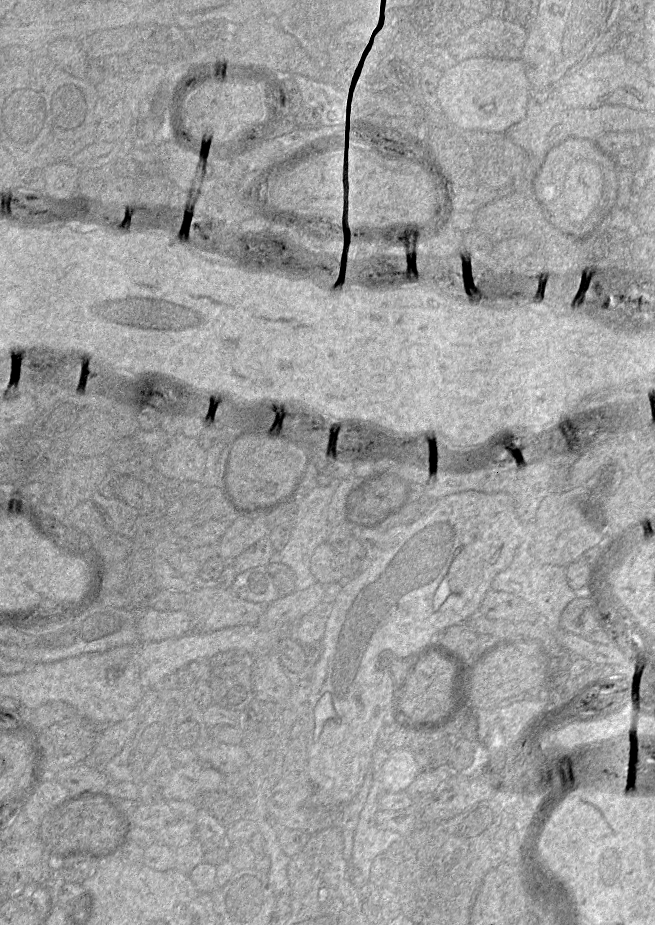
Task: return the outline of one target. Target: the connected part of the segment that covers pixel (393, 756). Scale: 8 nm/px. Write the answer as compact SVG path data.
M409 749L389 752L381 768L383 791L397 793L405 791L419 773L419 767Z

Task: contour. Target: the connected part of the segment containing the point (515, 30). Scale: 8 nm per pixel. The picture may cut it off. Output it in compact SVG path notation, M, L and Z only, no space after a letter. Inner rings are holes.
M489 16L446 45L457 62L468 58L521 59L528 30L515 21Z

